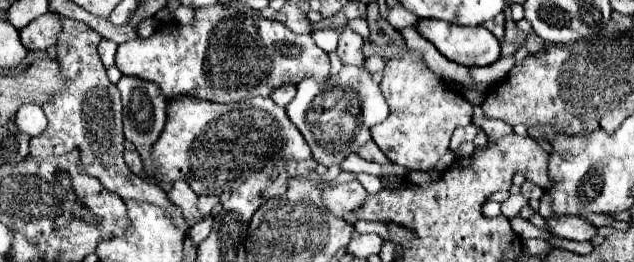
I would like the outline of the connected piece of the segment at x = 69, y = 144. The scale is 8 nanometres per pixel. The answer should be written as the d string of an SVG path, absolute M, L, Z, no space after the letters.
M61 19L61 25L63 29L57 39L57 61L61 65L67 89L63 89L59 95L53 95L43 103L43 111L49 123L41 135L31 139L31 145L29 145L31 155L49 157L49 155L63 155L77 149L85 171L89 175L95 175L109 191L117 193L119 197L147 201L169 209L173 213L175 223L183 231L187 231L179 207L175 207L167 199L165 191L157 183L149 183L133 175L123 161L125 137L123 137L123 123L121 123L121 117L123 117L121 97L117 87L107 79L105 67L97 53L101 35L75 19Z

